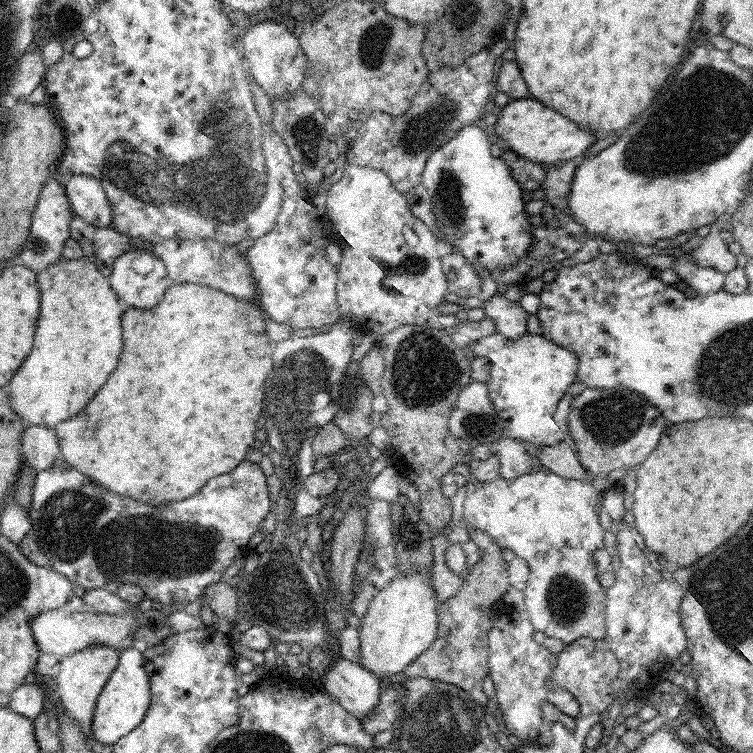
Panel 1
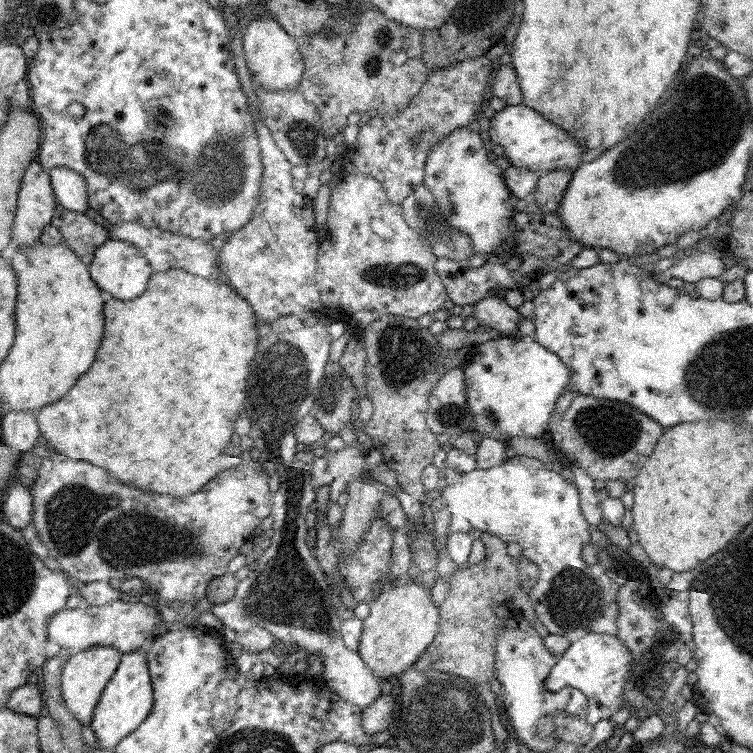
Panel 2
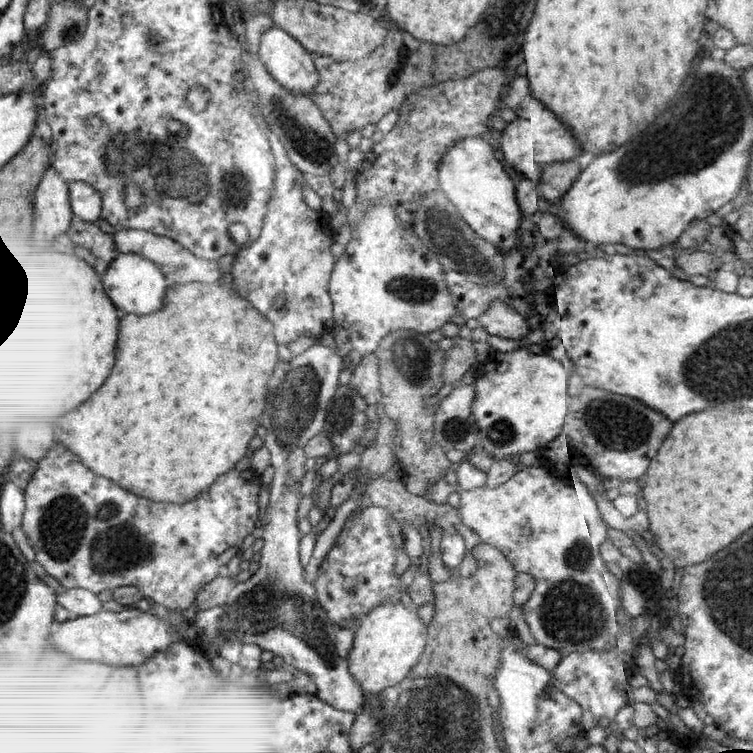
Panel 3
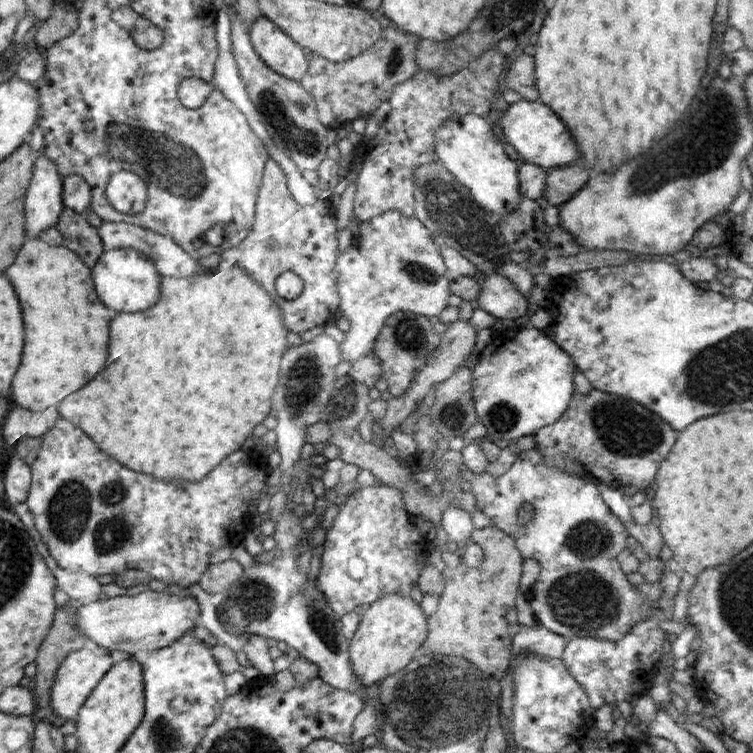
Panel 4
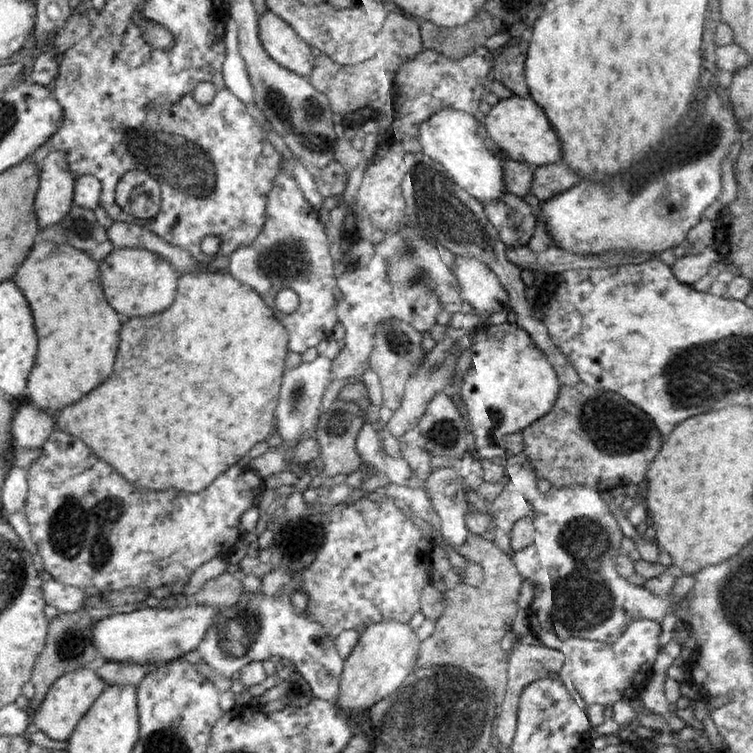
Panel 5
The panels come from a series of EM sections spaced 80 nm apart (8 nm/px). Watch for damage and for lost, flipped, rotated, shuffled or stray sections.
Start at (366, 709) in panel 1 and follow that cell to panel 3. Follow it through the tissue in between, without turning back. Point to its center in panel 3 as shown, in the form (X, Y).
(278, 611)

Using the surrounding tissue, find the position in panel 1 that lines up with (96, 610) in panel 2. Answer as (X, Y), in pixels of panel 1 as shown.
(92, 616)

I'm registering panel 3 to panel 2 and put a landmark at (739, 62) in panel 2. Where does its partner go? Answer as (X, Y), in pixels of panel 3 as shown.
(748, 53)

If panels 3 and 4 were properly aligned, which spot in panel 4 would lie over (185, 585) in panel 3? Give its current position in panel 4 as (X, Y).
(189, 567)

